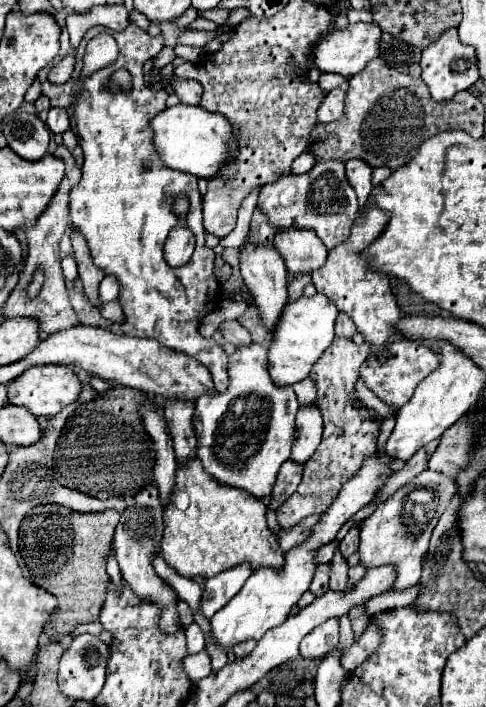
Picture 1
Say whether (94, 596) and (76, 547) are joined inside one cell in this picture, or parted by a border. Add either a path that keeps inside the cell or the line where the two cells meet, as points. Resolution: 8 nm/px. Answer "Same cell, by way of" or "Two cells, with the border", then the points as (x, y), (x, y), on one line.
Same cell, by way of (86, 572)

